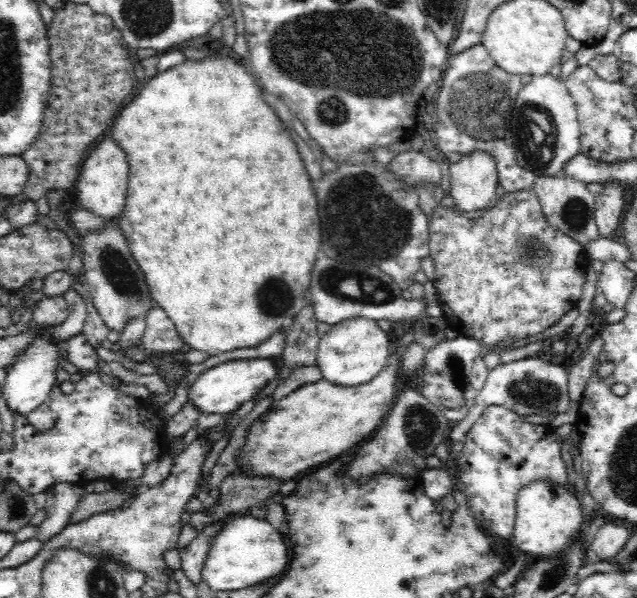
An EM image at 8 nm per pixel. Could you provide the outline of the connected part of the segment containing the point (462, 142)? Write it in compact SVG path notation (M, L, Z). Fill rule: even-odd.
M480 43L449 58L436 93L435 148L450 164L476 150L494 156L500 191L508 194L532 188L536 179L535 173L516 162L510 129L516 98L522 86L520 76L506 73L498 67L484 44Z

